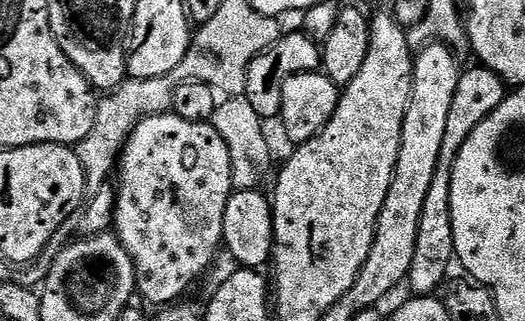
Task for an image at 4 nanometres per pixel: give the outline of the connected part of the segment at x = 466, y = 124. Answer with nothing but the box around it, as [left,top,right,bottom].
[409,64,509,296]

